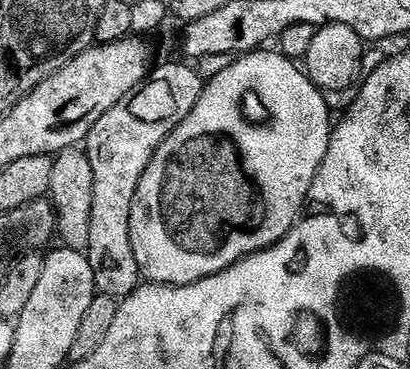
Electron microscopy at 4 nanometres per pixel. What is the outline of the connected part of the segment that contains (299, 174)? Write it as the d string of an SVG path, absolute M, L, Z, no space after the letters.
M278 50L252 51L236 58L225 72L206 80L201 97L191 110L191 115L185 117L183 124L173 129L173 133L169 133L167 140L155 151L153 161L149 169L145 169L137 185L137 193L133 197L131 244L142 278L155 285L184 287L187 283L196 283L205 277L221 273L245 257L255 255L258 251L272 247L277 241L284 239L291 232L291 228L299 222L308 206L311 186L317 177L317 169L321 169L321 161L325 161L332 130L333 113L327 108L324 92L316 87L313 80L307 76L306 70L296 60L286 59L284 55L279 54Z

